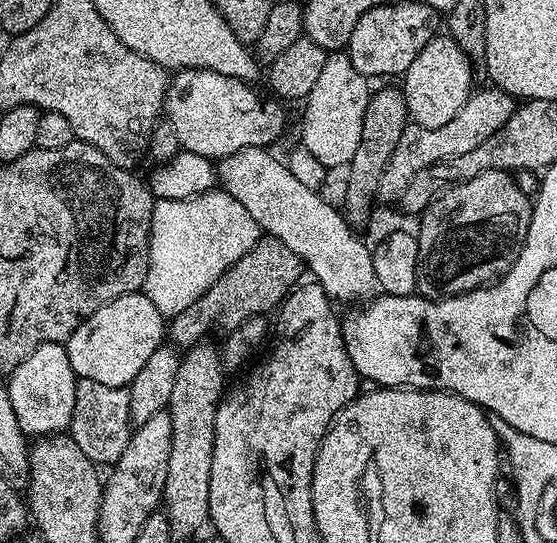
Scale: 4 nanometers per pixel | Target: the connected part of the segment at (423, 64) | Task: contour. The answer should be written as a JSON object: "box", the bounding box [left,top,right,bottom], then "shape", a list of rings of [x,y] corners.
{"box":[403,36,475,128],"shape":[[[435,36],[427,43],[423,52],[415,56],[415,64],[411,64],[403,76],[409,117],[423,128],[439,128],[447,124],[447,120],[451,120],[465,107],[474,89],[475,73],[467,56],[449,36],[441,37]]]}

